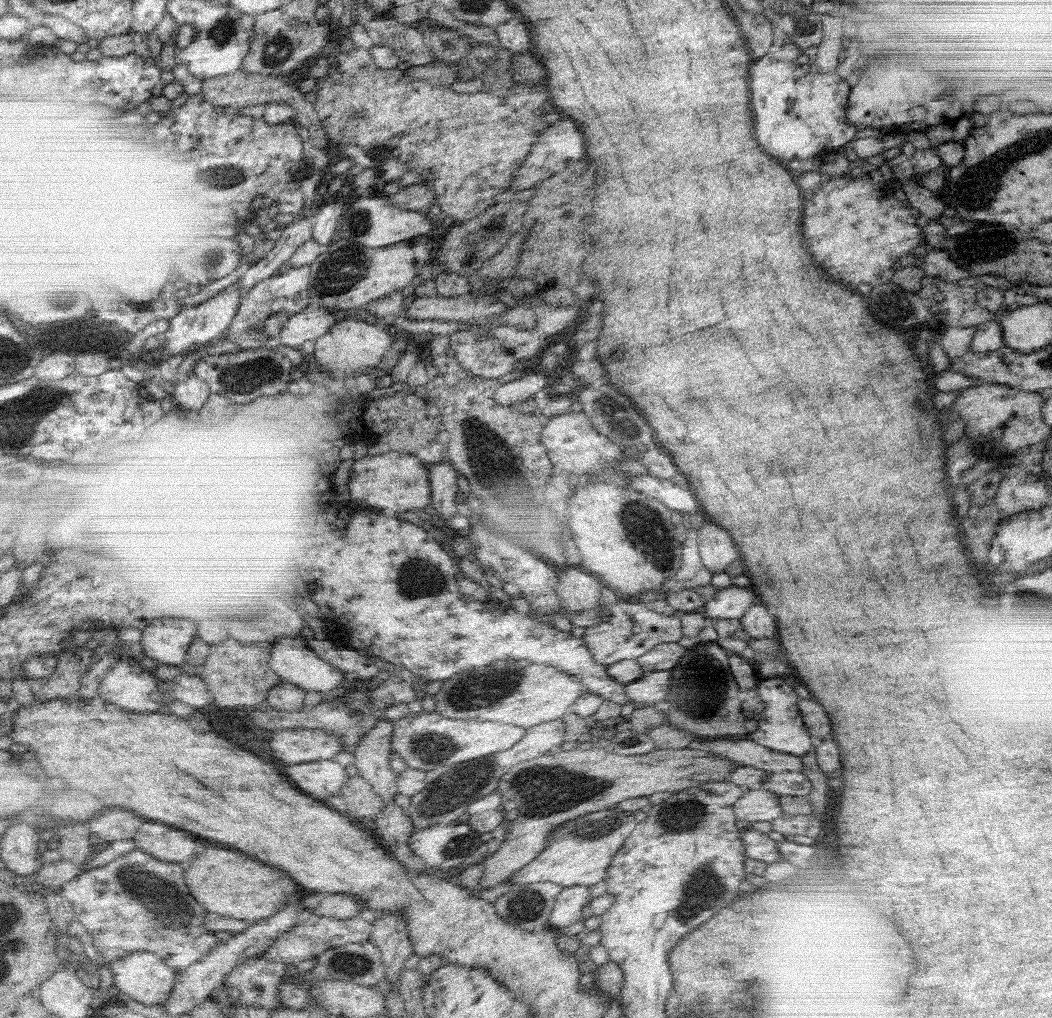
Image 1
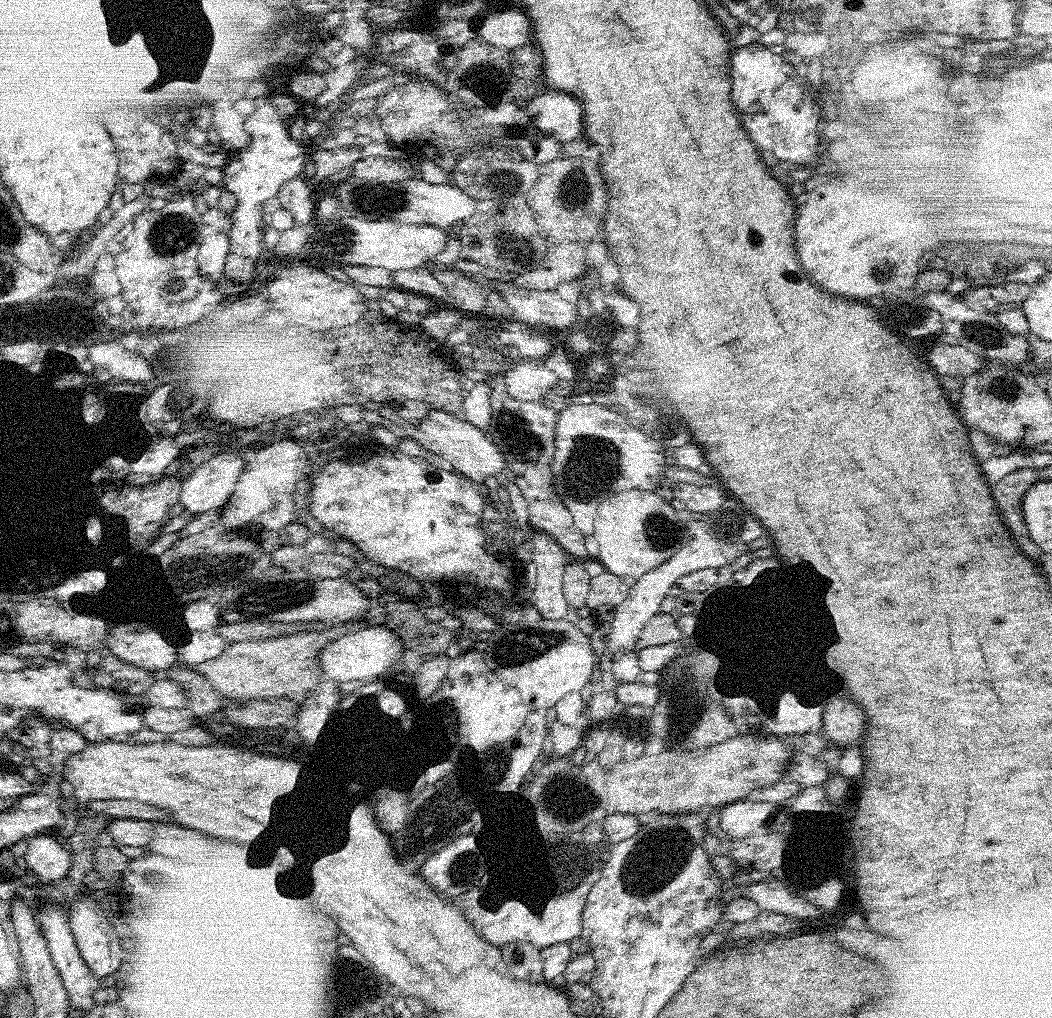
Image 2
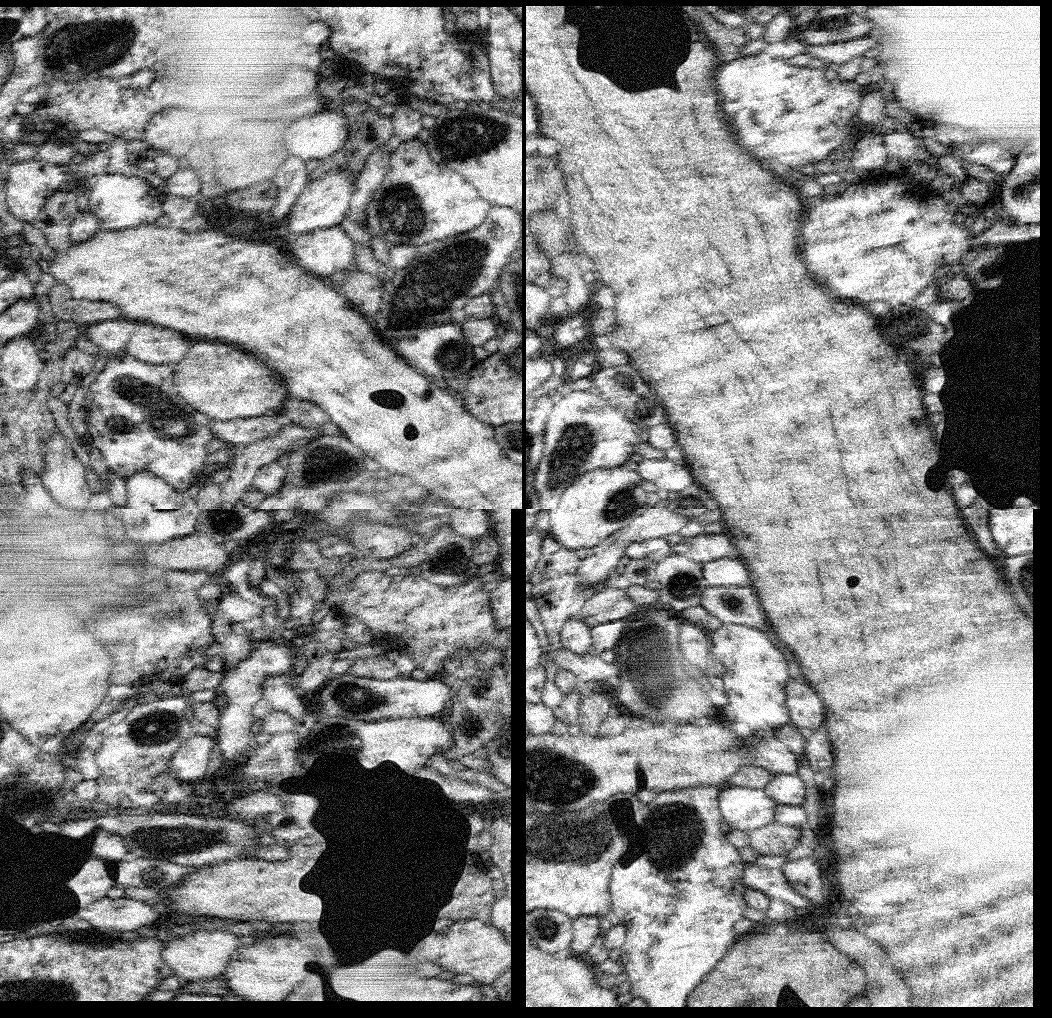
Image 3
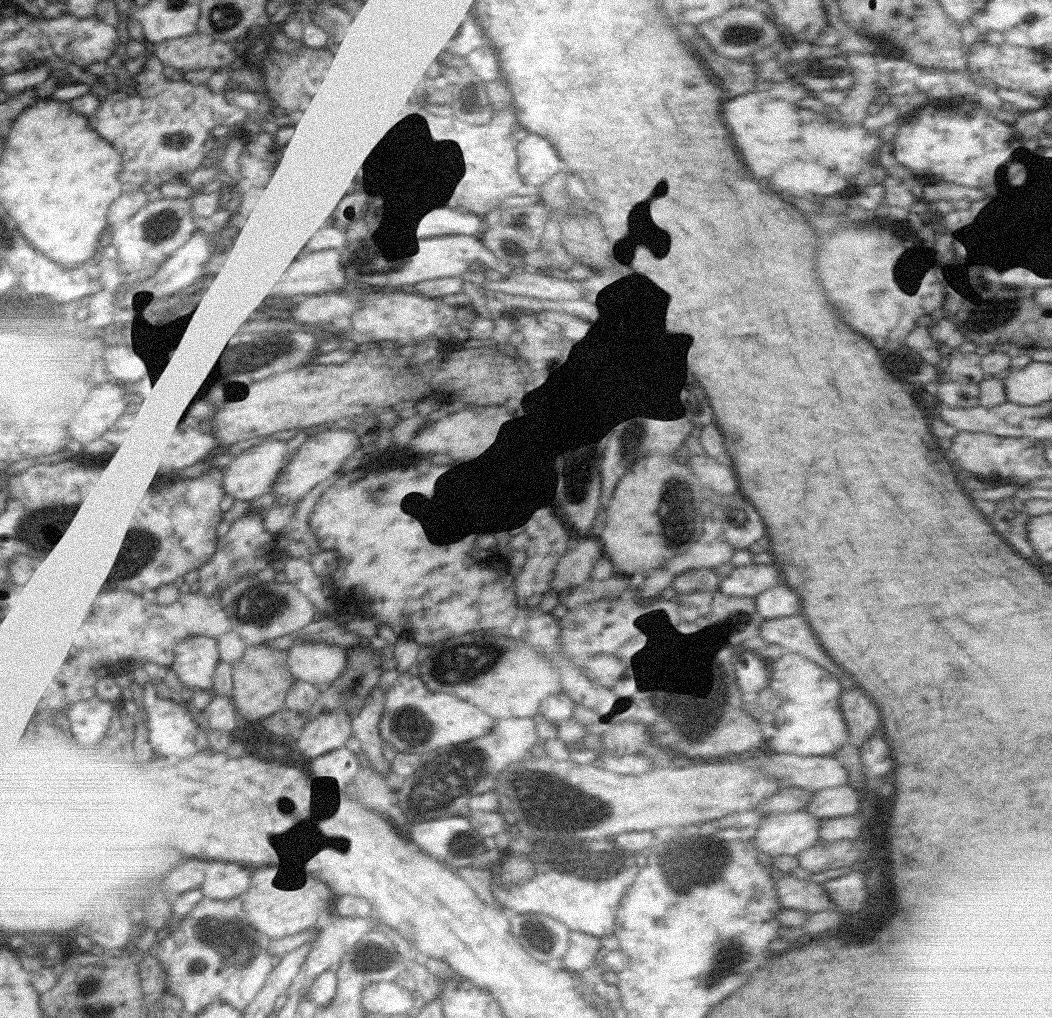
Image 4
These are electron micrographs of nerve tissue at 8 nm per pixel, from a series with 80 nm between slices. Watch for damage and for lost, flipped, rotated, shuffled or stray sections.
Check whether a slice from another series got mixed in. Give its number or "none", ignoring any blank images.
none

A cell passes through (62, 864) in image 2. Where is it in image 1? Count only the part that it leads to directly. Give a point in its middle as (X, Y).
(19, 843)

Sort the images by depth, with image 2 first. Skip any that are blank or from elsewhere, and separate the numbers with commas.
2, 3, 4, 1

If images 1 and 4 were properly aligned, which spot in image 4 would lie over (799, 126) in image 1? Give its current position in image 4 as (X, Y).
(810, 165)

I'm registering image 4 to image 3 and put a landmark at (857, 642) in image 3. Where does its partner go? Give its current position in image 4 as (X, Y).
(916, 646)

